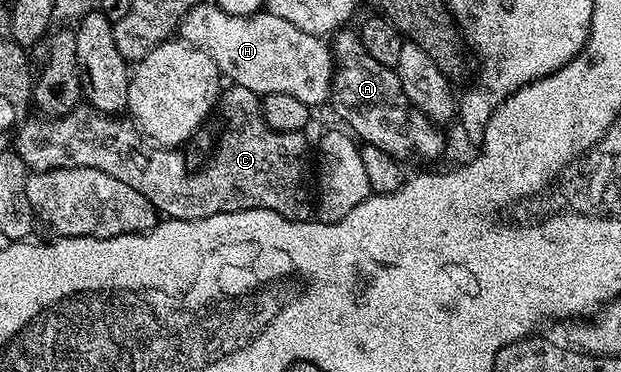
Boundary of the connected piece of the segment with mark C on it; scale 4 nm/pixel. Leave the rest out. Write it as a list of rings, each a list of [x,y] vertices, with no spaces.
[[[231,84],[222,89],[221,95],[217,101],[217,108],[223,111],[223,137],[219,140],[219,153],[211,160],[208,168],[203,168],[200,172],[187,173],[187,160],[182,156],[182,151],[172,150],[164,147],[143,148],[145,145],[145,137],[138,127],[130,119],[114,120],[111,116],[106,116],[103,112],[98,112],[95,108],[86,108],[80,106],[73,109],[67,116],[57,116],[50,121],[51,124],[47,128],[47,136],[39,136],[36,140],[23,140],[17,145],[20,153],[31,156],[43,156],[42,171],[48,172],[54,168],[96,168],[105,174],[113,174],[113,178],[125,182],[125,186],[133,186],[133,190],[137,190],[137,194],[145,194],[145,198],[149,198],[149,202],[155,208],[156,213],[162,214],[164,217],[172,220],[204,220],[205,218],[213,218],[222,212],[244,212],[250,208],[264,208],[270,212],[281,214],[287,220],[305,220],[310,221],[313,216],[313,148],[307,145],[306,135],[303,132],[278,132],[273,130],[265,122],[263,117],[263,101],[260,93],[253,90],[245,90],[245,86],[240,84]]]

